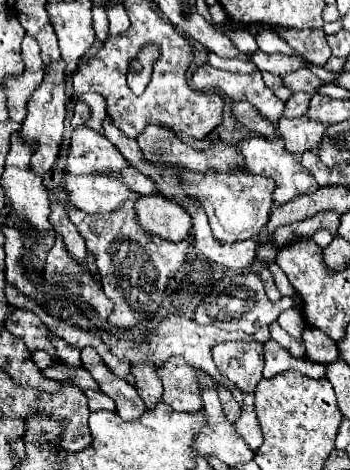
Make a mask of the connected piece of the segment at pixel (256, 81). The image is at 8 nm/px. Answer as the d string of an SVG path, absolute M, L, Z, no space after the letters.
M203 64L193 72L191 84L201 92L219 92L221 98L229 98L231 102L247 100L271 122L277 122L283 114L283 102L265 86L259 70L251 74L235 74Z

